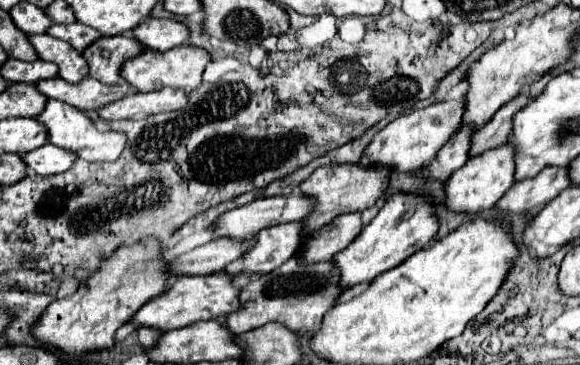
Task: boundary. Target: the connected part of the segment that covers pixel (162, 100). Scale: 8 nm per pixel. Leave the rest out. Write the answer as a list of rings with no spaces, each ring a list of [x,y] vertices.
[[[159,89],[149,93],[135,93],[127,95],[119,101],[113,101],[111,105],[103,107],[99,115],[107,121],[113,119],[141,119],[165,111],[179,111],[189,103],[189,95],[181,89]]]

